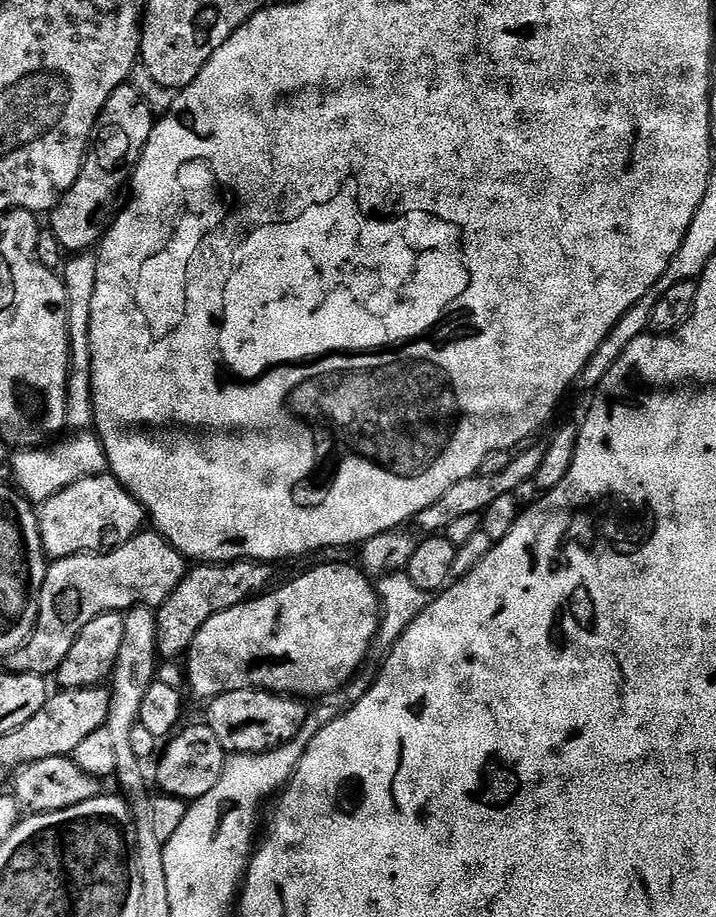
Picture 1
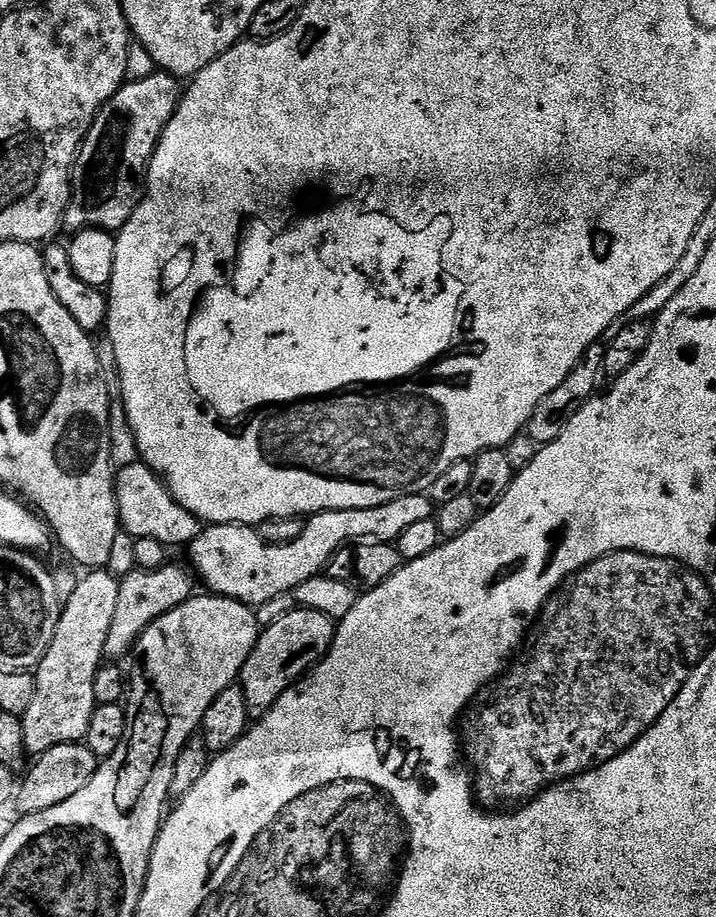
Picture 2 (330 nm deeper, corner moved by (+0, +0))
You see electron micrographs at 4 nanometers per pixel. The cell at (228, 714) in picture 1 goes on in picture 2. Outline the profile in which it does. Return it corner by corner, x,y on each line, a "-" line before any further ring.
299,608
261,631
238,677
240,688
246,694
246,706
253,717
263,717
276,705
278,698
286,694
288,688
309,675
313,667
323,660
324,655
332,649
336,625
337,621
318,610

